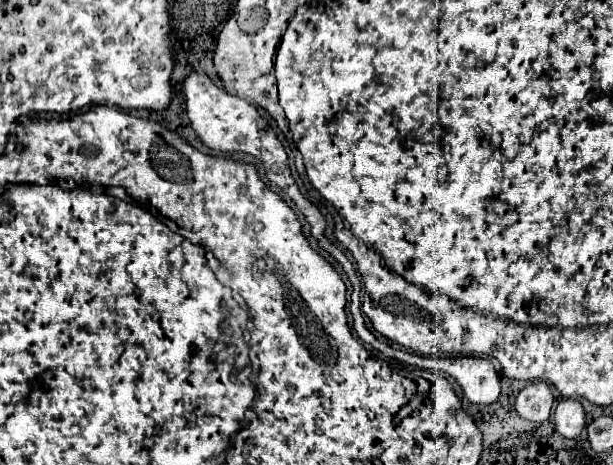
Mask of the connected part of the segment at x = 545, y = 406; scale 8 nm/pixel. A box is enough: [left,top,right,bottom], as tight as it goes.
[516,381,554,423]

